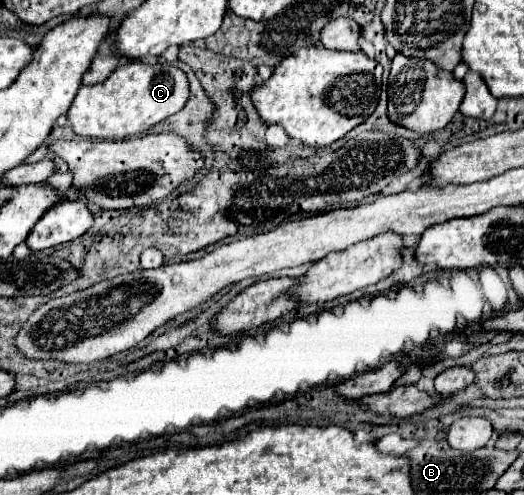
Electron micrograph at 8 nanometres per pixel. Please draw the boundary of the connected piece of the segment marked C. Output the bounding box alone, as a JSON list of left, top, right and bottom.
[67,61,189,139]

